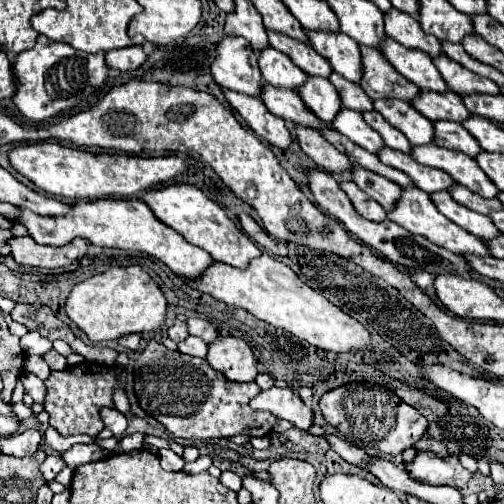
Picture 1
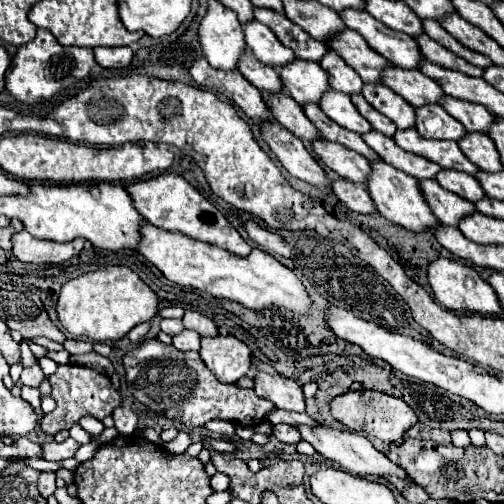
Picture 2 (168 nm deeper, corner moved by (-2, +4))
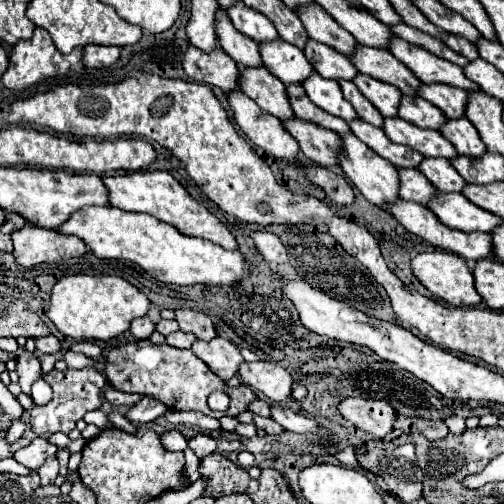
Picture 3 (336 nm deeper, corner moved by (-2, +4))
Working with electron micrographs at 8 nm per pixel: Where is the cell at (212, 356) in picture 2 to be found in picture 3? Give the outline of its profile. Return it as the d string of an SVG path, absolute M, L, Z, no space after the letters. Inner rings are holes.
M212 338L212 340L196 340L192 344L192 352L208 364L208 368L220 376L222 380L228 380L238 374L240 364L244 362L240 350L226 338Z

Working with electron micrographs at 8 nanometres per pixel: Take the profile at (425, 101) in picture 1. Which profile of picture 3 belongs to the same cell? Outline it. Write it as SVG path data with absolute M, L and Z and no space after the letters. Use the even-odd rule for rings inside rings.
M358 46L356 54L352 56L352 64L360 74L398 86L404 96L418 96L418 90L422 86L414 72L408 70L400 60L396 60L390 50Z

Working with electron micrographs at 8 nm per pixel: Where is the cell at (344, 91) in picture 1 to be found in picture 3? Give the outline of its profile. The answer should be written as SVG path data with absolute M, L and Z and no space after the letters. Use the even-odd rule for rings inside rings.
M308 40L306 48L304 48L304 54L322 78L354 80L354 76L358 74L354 64L344 54L340 54L340 52L332 50L330 46L324 46L316 40Z

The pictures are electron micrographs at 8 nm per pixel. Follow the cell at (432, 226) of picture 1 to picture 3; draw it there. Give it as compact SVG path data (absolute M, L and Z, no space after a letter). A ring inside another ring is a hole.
M346 136L344 150L340 154L340 166L348 180L360 190L360 194L374 206L382 208L384 204L396 202L400 196L400 180L398 180L398 168L394 164L388 164L388 160L382 160L382 156L376 156L362 140L356 140L356 136Z

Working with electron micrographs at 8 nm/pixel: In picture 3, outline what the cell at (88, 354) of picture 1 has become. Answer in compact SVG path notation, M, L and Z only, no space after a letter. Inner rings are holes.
M44 336L44 338L38 338L36 350L40 354L54 354L54 352L62 350L62 342L56 336Z

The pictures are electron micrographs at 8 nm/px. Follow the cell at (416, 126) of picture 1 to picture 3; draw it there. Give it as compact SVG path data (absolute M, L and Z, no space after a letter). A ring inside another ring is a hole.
M358 74L356 80L352 80L352 82L380 110L382 116L386 116L386 118L398 116L398 106L400 106L402 92L396 86L384 84L380 80L372 80L370 76L364 76L364 74Z

